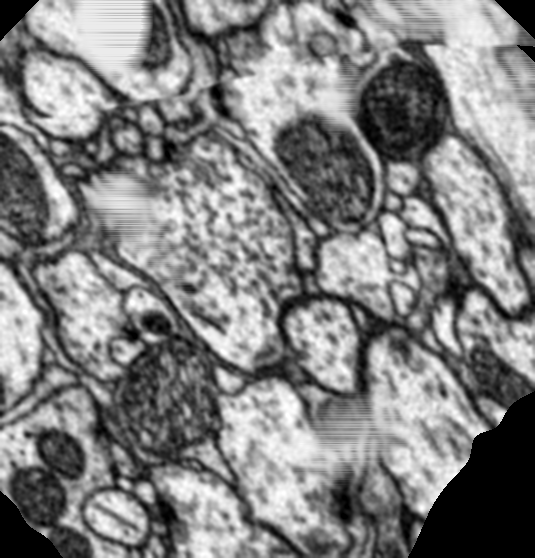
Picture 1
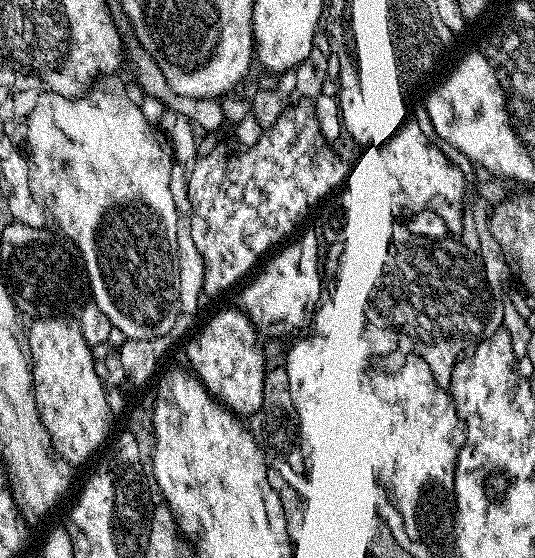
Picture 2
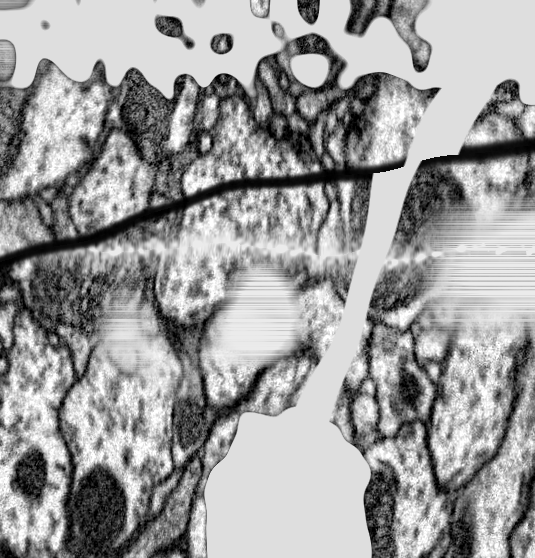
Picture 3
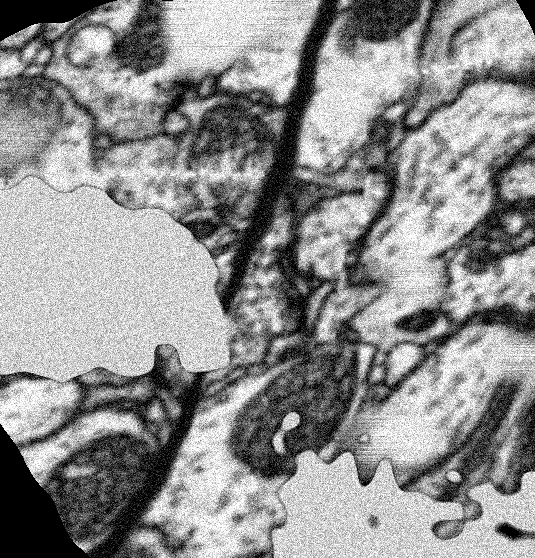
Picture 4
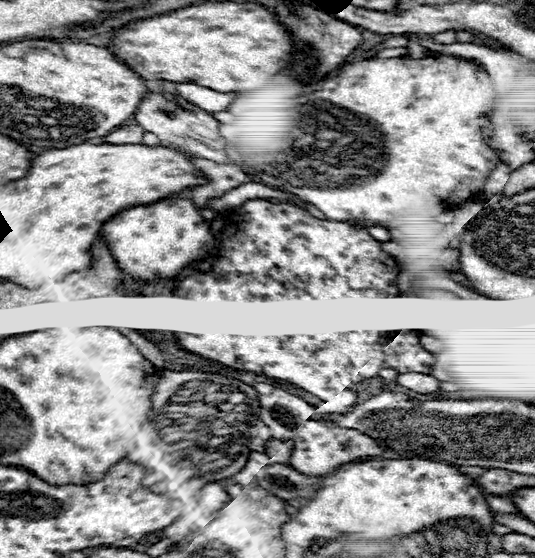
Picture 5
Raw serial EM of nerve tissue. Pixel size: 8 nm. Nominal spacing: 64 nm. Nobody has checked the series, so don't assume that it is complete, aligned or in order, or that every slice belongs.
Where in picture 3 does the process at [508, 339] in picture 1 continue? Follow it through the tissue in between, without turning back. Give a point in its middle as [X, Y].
[401, 525]

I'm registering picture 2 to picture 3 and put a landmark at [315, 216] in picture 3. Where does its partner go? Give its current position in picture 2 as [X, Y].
[209, 248]

